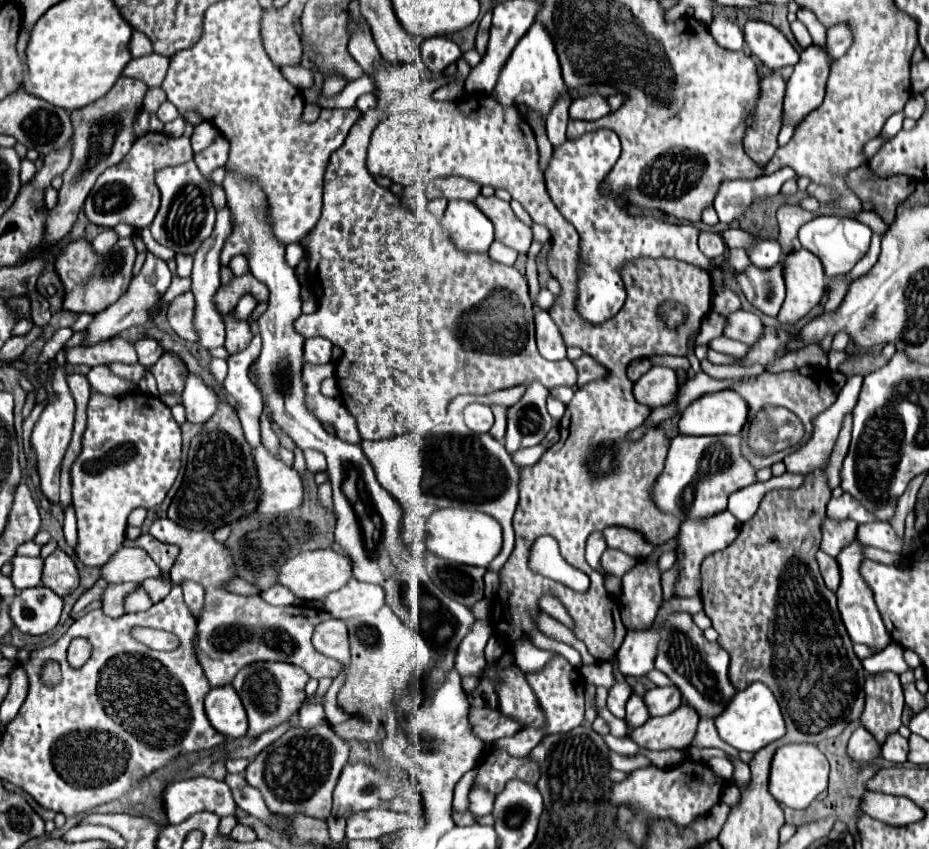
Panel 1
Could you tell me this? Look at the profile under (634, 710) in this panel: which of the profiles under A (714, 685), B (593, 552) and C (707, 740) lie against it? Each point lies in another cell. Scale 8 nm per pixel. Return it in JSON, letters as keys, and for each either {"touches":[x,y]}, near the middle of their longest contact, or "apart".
{"A":"apart","B":"apart","C":"apart"}

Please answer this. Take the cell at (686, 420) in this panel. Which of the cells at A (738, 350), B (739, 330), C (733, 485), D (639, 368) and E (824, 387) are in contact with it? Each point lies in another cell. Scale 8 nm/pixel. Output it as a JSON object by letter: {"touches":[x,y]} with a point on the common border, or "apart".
{"A":"apart","B":"apart","C":{"touches":[710,435]},"D":"apart","E":{"touches":[745,402]}}

